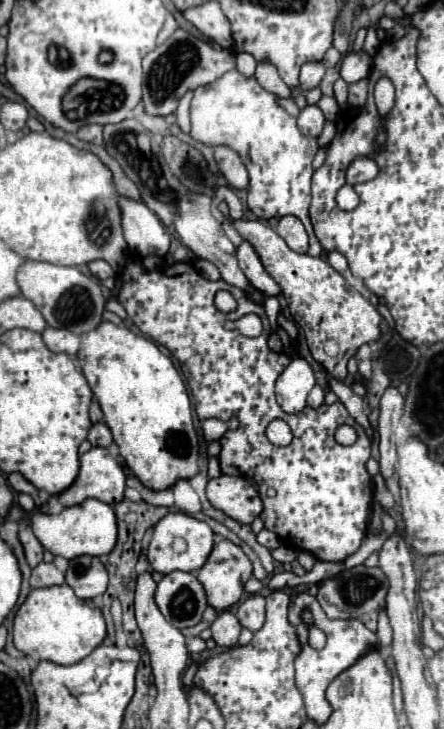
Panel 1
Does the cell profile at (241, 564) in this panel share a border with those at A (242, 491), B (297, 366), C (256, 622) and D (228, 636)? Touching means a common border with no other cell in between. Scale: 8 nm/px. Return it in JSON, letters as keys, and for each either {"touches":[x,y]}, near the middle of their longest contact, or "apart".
{"A":"apart","B":"apart","C":{"touches":[238,602]},"D":{"touches":[226,610]}}

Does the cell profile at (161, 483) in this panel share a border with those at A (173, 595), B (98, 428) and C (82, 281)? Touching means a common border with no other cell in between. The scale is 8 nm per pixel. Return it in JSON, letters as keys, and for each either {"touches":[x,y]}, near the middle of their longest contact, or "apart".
{"A":"apart","B":{"touches":[110,430]},"C":{"touches":[91,329]}}

